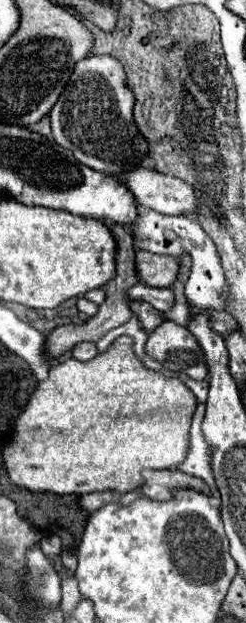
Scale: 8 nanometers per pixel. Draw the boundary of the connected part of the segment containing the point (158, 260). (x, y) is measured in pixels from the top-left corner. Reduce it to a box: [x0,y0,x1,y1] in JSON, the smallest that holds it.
[137,251,179,287]

